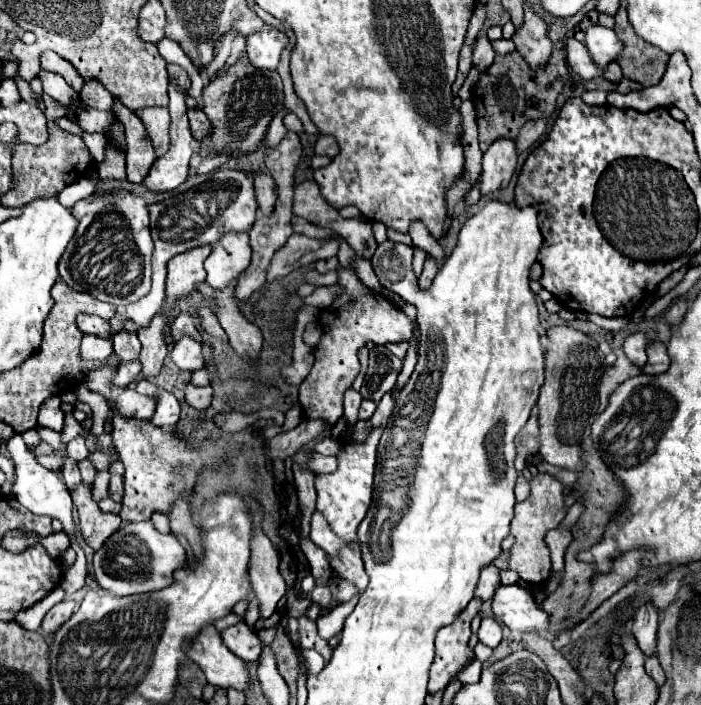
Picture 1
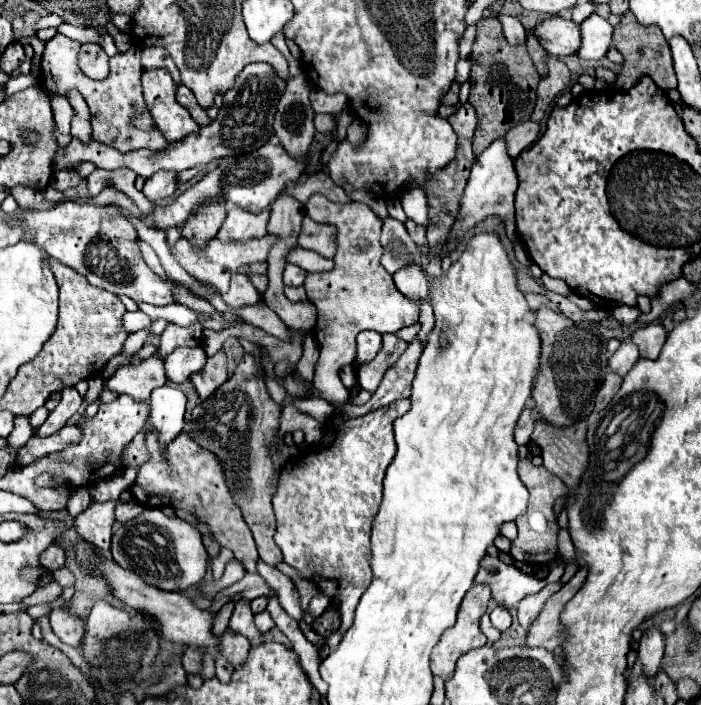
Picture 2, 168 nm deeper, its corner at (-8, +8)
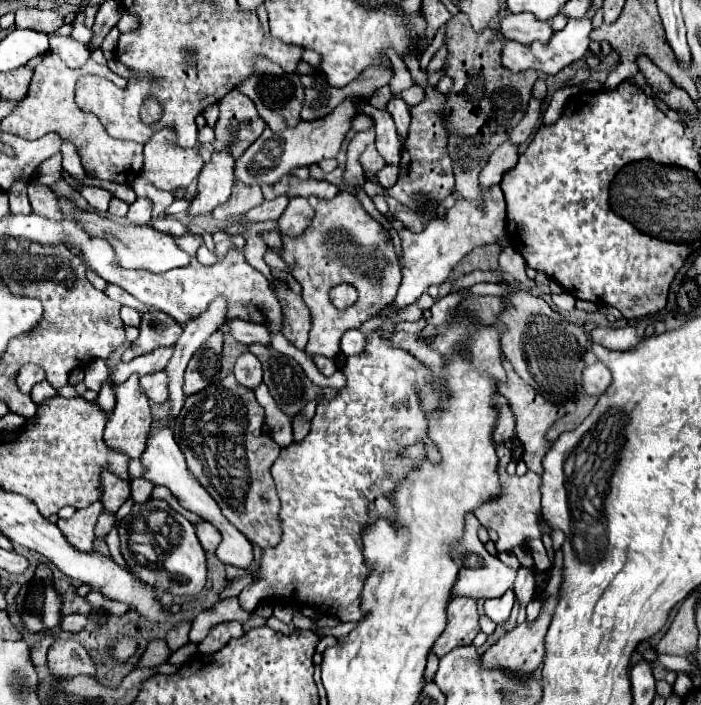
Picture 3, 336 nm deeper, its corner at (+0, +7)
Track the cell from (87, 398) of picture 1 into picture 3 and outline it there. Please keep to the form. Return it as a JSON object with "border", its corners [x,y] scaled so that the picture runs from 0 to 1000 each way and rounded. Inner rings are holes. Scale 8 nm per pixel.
{"border":[[[137,509],[121,523],[120,545],[127,553],[141,556],[144,545],[155,532],[148,511]]]}

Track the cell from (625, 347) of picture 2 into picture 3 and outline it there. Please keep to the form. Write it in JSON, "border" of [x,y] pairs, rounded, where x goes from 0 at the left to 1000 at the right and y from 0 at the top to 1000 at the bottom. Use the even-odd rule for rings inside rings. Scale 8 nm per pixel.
{"border":[[[857,512],[840,518],[832,523],[832,552],[840,560],[857,560],[872,546],[872,529],[869,521]]]}

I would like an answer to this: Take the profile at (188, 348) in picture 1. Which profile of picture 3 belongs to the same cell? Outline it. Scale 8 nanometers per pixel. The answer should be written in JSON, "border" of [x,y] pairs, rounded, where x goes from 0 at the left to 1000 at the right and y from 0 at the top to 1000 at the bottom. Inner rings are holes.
{"border":[[[224,526],[201,535],[201,549],[207,552],[215,572],[235,572],[241,566],[241,532],[238,526]]]}

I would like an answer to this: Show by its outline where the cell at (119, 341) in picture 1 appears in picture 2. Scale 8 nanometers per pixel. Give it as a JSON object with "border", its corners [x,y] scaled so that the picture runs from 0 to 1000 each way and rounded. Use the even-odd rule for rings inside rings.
{"border":[[[178,443],[175,448],[175,460],[178,460],[178,468],[181,471],[195,471],[195,468],[204,468],[204,465],[213,465],[215,462],[215,451],[204,443]]]}

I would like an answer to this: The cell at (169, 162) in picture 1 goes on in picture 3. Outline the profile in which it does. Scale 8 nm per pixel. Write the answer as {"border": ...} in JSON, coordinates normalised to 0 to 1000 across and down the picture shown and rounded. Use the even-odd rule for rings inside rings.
{"border":[[[195,279],[193,288],[187,288],[187,296],[181,302],[181,311],[193,319],[210,319],[215,311],[215,299],[218,299],[218,288],[210,279]]]}

